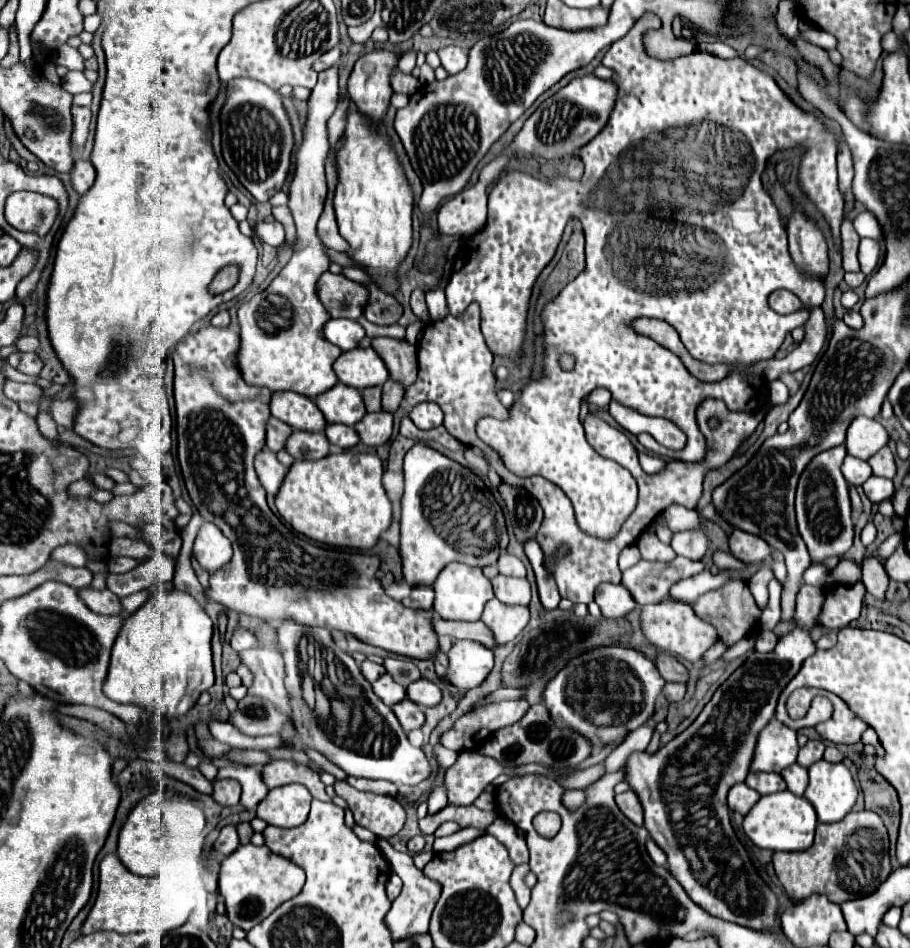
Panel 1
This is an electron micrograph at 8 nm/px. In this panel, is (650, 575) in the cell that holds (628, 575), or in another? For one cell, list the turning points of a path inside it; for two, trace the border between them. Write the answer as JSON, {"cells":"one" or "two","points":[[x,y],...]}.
{"cells":"one","points":[[639,571]]}

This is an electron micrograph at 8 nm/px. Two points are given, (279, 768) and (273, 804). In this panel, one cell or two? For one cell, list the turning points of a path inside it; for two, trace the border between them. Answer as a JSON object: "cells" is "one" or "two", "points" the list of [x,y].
{"cells":"two","points":[[270,789],[275,789],[276,787],[283,787],[284,785],[294,783],[302,784],[308,788],[308,791],[312,794],[313,798]]}

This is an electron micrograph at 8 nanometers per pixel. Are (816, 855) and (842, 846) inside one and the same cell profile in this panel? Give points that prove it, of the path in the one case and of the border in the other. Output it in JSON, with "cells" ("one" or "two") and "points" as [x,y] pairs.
{"cells":"one","points":[[830,851]]}

